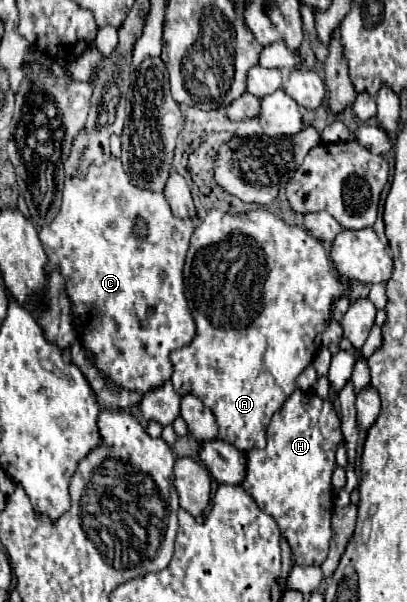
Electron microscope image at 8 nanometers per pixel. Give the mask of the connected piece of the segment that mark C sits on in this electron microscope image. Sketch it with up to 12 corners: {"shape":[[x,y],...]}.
{"shape":[[118,158],[40,228],[98,370],[146,394],[196,336],[194,222]]}

